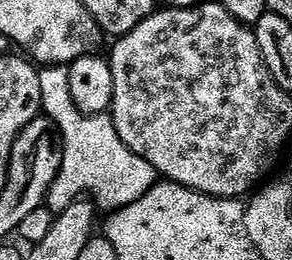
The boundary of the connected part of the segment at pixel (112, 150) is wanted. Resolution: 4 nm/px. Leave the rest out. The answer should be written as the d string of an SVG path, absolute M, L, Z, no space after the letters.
M50 64L40 70L40 99L42 112L52 120L54 128L59 132L61 146L60 168L45 202L47 208L55 215L62 213L83 196L89 196L102 212L112 213L120 207L139 201L139 197L143 197L157 184L159 181L157 170L143 156L123 143L123 137L119 137L113 124L112 114L87 115L78 109L71 98L70 73L66 64Z

